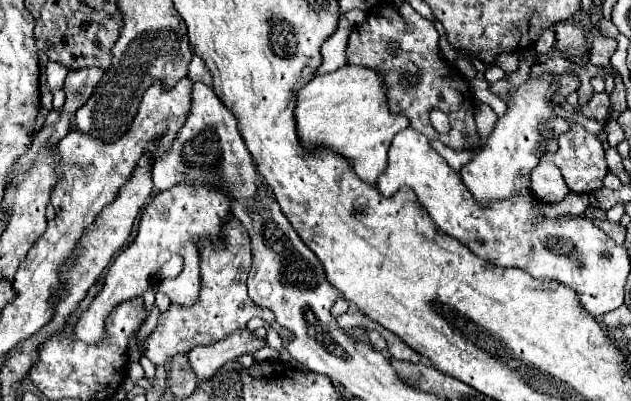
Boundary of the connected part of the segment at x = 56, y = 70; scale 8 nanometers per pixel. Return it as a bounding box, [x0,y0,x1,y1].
[47,62,71,90]

